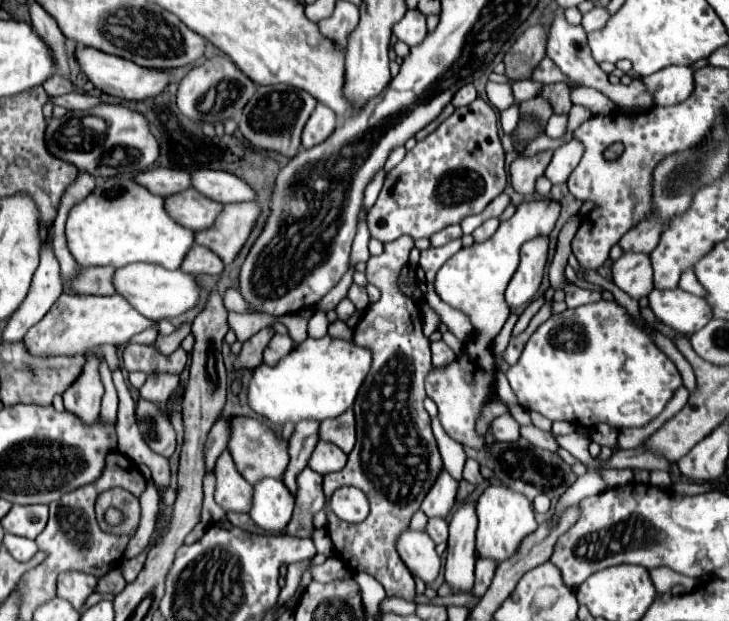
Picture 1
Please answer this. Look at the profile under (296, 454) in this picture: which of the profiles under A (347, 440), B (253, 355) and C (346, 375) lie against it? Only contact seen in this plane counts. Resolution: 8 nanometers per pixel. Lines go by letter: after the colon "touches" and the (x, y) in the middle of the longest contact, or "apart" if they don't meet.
A: touches (318, 431)
B: apart
C: touches (308, 418)

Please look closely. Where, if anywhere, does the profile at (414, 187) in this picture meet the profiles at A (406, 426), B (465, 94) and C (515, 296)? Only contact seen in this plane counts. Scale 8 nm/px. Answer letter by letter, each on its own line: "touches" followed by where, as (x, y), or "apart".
A: touches (400, 236)
B: touches (467, 104)
C: apart

